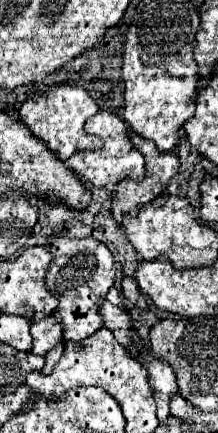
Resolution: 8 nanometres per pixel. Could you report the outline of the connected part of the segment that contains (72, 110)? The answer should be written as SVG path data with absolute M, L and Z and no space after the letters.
M60 85L54 87L52 91L28 99L22 107L20 107L20 121L30 129L30 133L44 141L44 145L56 153L56 157L60 157L62 161L68 161L74 153L84 151L84 149L96 149L94 147L94 137L88 135L84 131L84 121L88 117L92 117L98 109L96 101L88 95L86 89L82 87L72 87L72 85Z

